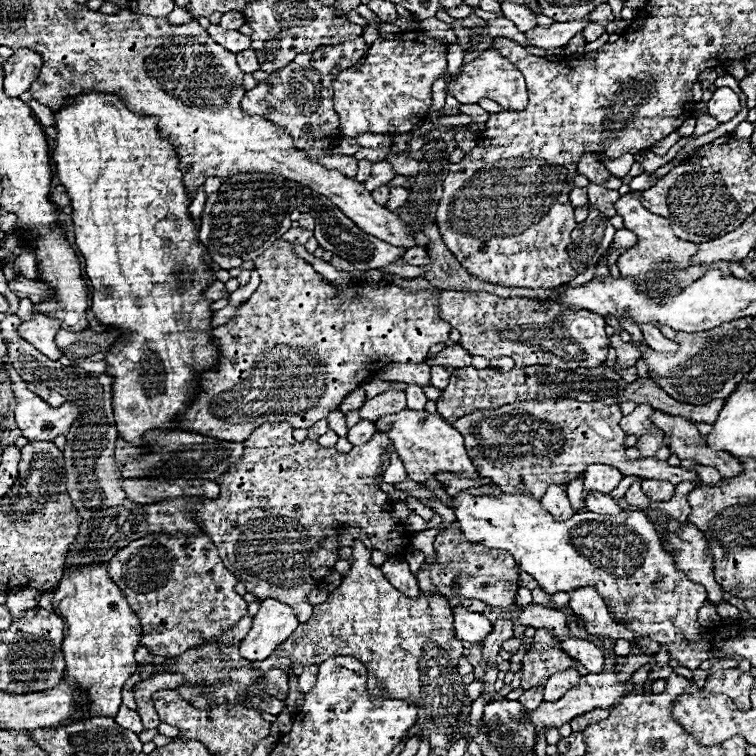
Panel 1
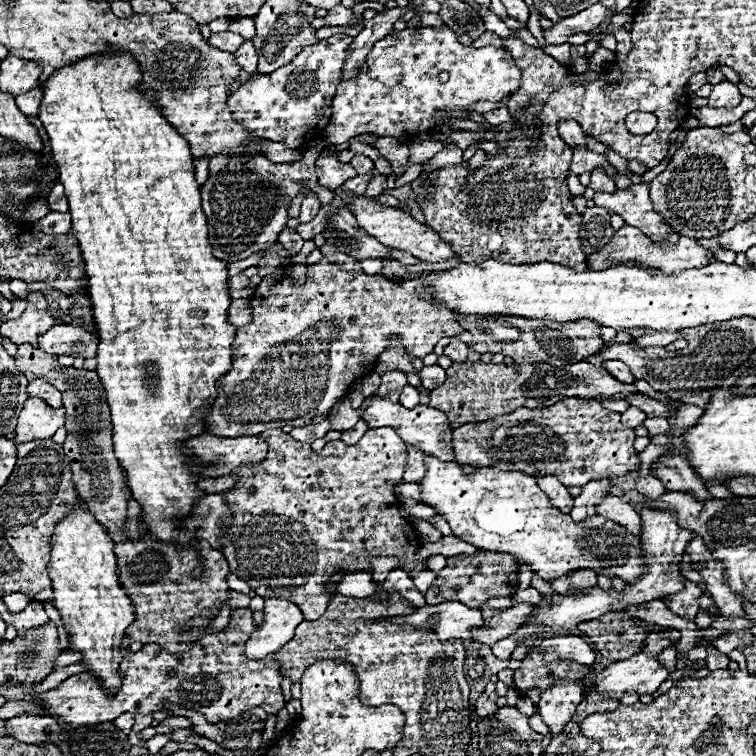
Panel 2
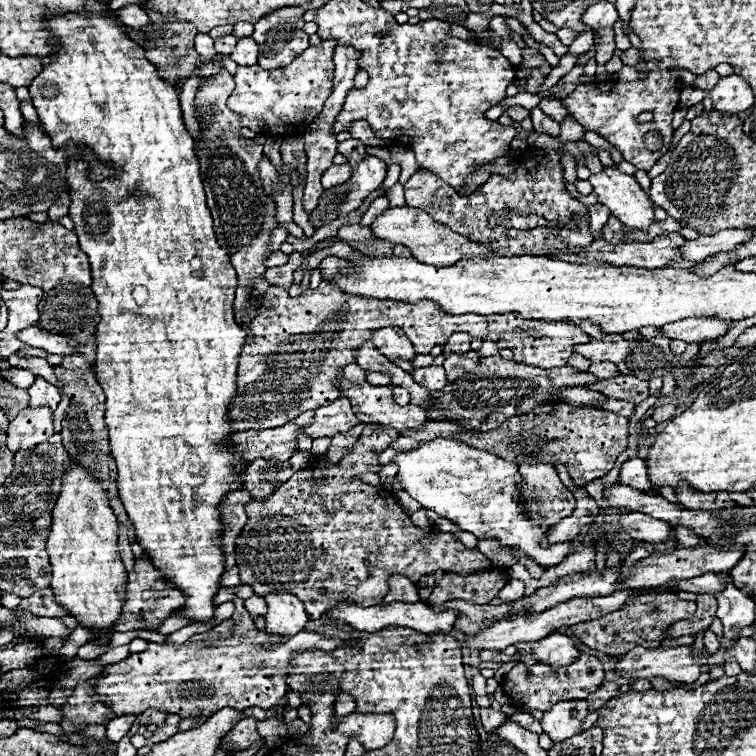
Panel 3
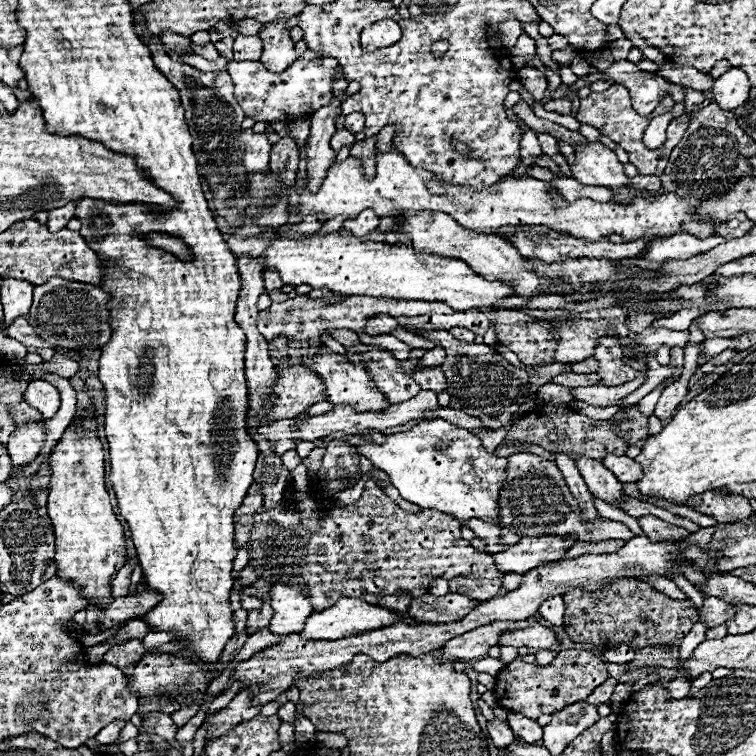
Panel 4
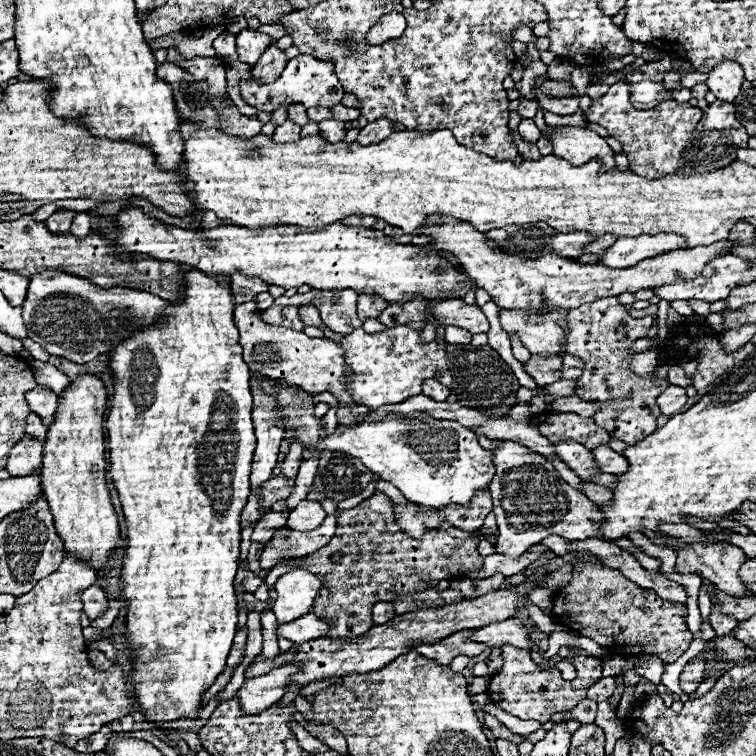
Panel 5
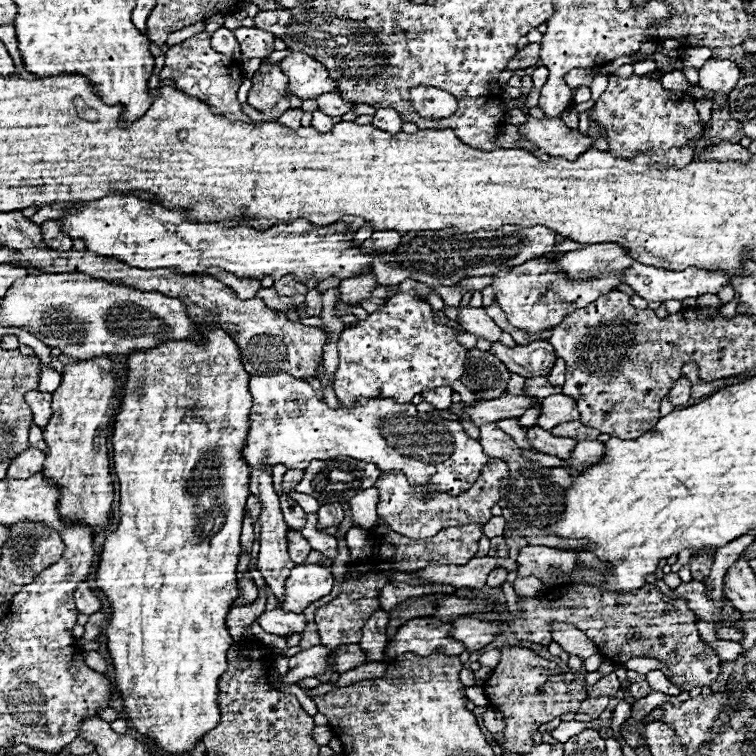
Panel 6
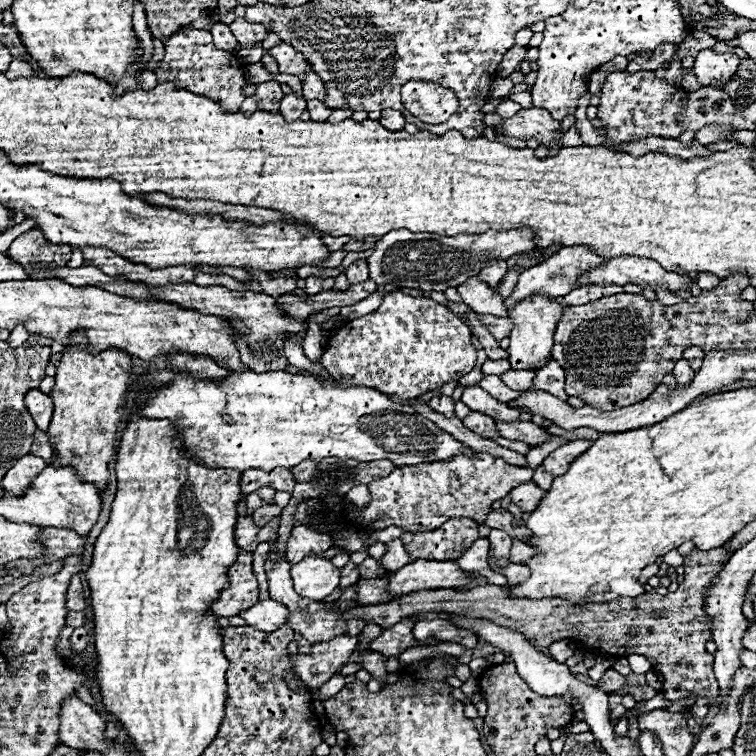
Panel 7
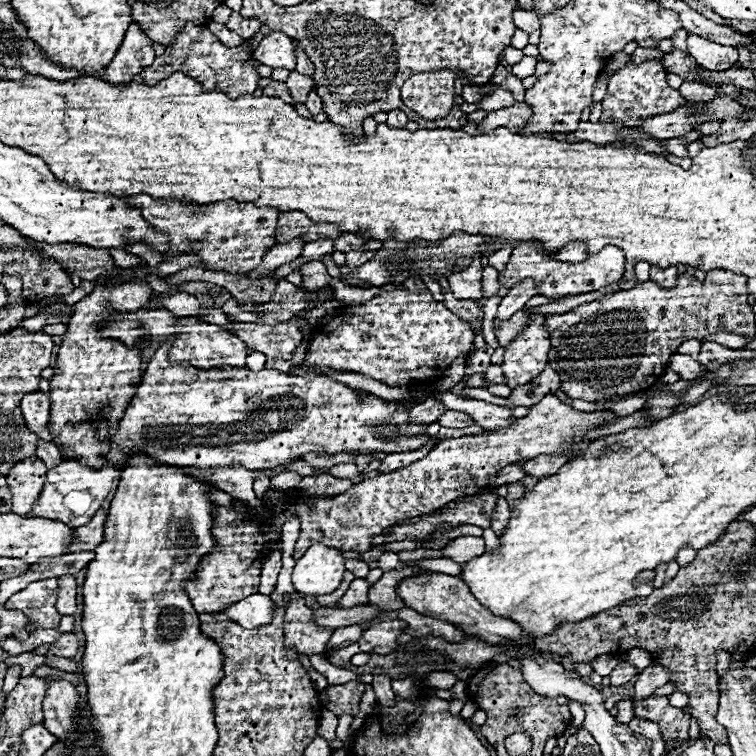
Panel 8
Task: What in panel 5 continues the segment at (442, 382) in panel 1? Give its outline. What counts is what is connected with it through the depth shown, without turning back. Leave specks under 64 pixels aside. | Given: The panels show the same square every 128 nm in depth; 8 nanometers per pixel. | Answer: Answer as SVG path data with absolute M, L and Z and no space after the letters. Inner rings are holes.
M432 380L432 382L424 382L422 394L428 396L428 398L432 398L432 400L436 400L436 402L444 402L448 398L450 390L444 384L440 384L438 380Z

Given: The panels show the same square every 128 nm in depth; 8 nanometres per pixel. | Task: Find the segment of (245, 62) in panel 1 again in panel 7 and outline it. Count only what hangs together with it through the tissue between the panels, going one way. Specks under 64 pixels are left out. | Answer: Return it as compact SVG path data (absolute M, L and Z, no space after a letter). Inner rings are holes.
M236 18L232 24L230 24L230 30L232 34L238 38L238 42L242 46L254 46L254 44L260 44L266 36L266 28L262 24L252 24L252 22L246 22L244 18Z

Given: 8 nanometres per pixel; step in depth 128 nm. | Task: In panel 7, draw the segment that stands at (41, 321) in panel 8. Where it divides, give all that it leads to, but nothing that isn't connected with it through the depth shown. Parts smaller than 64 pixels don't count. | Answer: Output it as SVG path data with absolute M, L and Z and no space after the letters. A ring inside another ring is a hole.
M18 324L16 326L16 330L12 330L10 332L10 338L8 338L8 342L12 344L12 346L20 346L20 344L24 344L26 340L28 340L28 330L26 330L26 326L22 326L22 324Z

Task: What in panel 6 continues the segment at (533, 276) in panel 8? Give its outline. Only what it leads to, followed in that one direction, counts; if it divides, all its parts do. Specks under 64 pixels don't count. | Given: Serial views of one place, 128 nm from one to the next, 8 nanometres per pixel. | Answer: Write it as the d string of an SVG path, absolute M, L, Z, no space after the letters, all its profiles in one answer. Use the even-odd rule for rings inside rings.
M634 262L632 266L628 266L622 272L622 282L628 284L638 296L646 298L648 302L666 302L666 300L684 300L684 298L698 298L702 294L718 294L718 290L728 284L728 276L726 274L718 274L718 272L708 272L708 270L700 270L700 268L686 268L682 272L676 270L662 270L650 264L640 264Z

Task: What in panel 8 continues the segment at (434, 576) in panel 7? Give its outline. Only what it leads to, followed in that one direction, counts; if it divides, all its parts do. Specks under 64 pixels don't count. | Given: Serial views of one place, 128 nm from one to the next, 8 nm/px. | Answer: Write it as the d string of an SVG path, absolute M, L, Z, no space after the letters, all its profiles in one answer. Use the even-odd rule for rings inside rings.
M420 568L384 572L382 578L378 582L374 582L374 586L368 590L368 604L382 608L386 612L400 610L400 606L404 606L404 602L396 596L396 582L400 582L400 578L406 578L408 574L420 574Z

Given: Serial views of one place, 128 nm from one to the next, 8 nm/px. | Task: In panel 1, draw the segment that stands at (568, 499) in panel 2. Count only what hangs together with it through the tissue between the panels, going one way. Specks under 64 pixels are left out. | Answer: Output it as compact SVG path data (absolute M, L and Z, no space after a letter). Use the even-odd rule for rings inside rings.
M558 484L548 486L546 494L542 496L542 506L544 506L554 518L572 518L572 514L574 514L574 510L572 510L572 506L570 506L570 502L568 502L568 496L566 496L564 488L558 486Z

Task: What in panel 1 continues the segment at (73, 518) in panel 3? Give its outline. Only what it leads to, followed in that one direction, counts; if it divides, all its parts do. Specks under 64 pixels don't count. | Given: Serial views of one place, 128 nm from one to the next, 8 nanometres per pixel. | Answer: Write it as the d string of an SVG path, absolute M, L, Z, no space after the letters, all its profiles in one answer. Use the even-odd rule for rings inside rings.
M98 562L64 570L58 586L54 588L52 602L54 602L54 612L66 622L64 642L62 642L62 652L66 660L64 680L88 688L86 694L88 694L88 702L92 704L88 706L90 716L116 716L122 704L122 688L136 670L134 652L140 646L140 630L142 630L138 614L130 608L126 596L108 576L106 564L98 564Z

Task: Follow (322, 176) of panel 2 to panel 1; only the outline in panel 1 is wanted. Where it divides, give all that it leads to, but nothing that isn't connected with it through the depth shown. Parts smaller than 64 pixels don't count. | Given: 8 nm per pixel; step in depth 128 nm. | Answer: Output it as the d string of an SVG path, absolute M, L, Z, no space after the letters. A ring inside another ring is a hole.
M364 38L346 40L334 46L320 46L314 52L298 54L286 68L272 72L256 88L248 90L240 102L244 114L258 114L280 126L292 140L294 146L310 154L310 159L325 168L337 170L348 178L356 178L356 158L346 155L332 155L331 146L340 138L338 134L338 114L332 108L332 82L336 74L352 68L360 56L368 50Z

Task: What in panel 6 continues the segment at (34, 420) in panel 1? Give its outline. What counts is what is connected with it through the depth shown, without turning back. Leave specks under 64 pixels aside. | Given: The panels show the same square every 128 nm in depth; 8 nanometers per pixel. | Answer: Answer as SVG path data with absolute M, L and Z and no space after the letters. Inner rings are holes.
M28 448L24 450L22 454L18 454L10 468L8 468L8 478L14 478L14 480L24 480L24 478L30 478L32 474L40 472L42 470L42 464L44 464L44 452L36 450L36 448Z

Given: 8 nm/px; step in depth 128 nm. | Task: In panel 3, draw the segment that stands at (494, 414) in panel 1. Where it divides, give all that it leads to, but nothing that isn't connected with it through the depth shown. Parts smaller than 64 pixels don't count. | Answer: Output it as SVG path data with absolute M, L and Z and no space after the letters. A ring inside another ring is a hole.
M548 402L536 406L528 414L510 418L504 426L486 432L480 438L470 434L454 434L454 438L464 438L464 442L472 442L474 446L480 446L480 450L488 450L508 462L560 462L568 468L574 484L584 486L590 480L606 476L616 458L626 450L628 418L600 408L574 408L564 402ZM680 486L676 494L680 504L688 510L720 510L736 506L736 502L730 500L730 494L722 490L718 494L696 494L696 490L686 490L686 486Z

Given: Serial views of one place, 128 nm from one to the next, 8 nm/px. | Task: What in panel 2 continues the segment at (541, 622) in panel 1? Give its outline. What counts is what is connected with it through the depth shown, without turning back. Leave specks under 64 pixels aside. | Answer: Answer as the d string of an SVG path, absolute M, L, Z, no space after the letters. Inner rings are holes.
M514 604L512 608L506 608L502 612L496 612L488 622L484 622L482 628L472 630L472 640L480 644L492 646L492 642L498 642L506 634L512 634L520 622L526 622L528 616L532 614L534 606L532 604Z

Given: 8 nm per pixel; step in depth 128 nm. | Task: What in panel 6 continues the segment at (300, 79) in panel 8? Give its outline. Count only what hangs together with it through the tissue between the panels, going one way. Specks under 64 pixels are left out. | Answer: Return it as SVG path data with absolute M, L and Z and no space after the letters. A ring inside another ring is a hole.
M288 108L288 110L278 118L278 122L284 124L284 126L288 126L288 128L296 128L296 126L300 126L302 114L304 114L302 108Z

